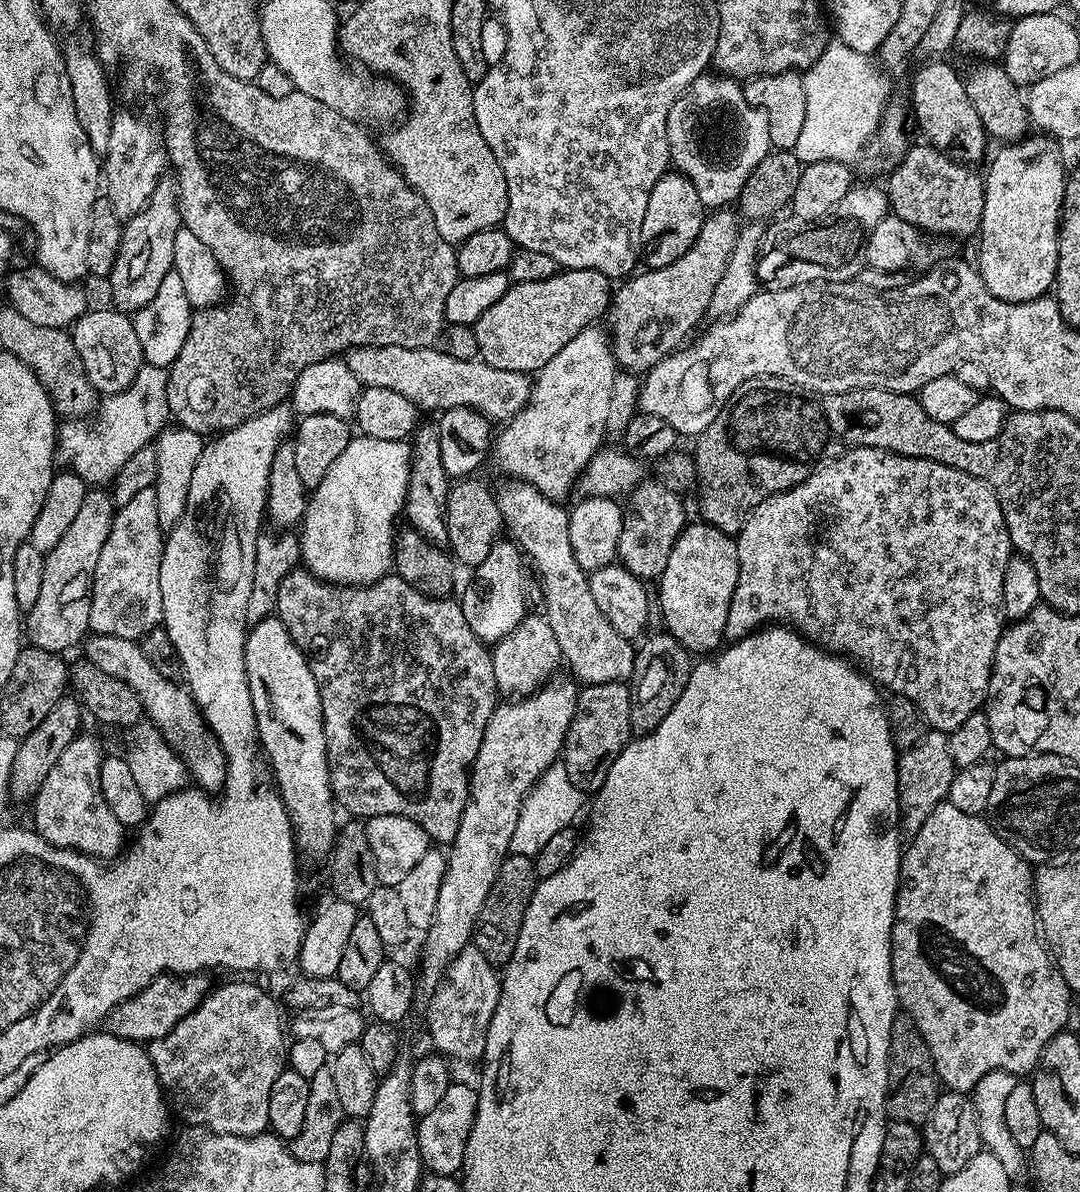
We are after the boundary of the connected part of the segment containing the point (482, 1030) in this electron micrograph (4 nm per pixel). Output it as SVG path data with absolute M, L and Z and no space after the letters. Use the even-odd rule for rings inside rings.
M469 946L457 953L448 964L439 983L431 989L424 1020L428 1023L428 1036L439 1055L449 1061L483 1061L486 1050L486 1030L500 997L501 973L486 959L482 950Z

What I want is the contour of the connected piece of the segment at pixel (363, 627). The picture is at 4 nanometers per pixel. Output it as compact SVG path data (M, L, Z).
M297 566L290 574L286 574L286 578L282 578L282 586L278 586L275 615L279 616L286 626L290 638L294 638L298 650L302 650L310 666L310 674L314 674L314 682L318 682L318 694L322 698L322 722L326 734L326 758L330 766L332 795L337 805L356 818L378 814L398 814L402 818L410 818L418 822L422 830L426 830L429 841L440 846L451 845L452 839L458 834L462 812L468 801L470 769L482 746L490 714L498 703L491 651L474 634L474 630L470 630L466 623L466 614L462 614L459 599L429 596L421 588L416 588L395 574L383 576L372 584L349 586L320 580L307 568Z

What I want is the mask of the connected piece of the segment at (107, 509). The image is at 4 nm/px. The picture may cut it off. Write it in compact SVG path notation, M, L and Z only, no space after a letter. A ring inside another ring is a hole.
M90 490L86 494L86 498L82 498L82 510L78 510L78 514L74 517L72 525L66 529L66 534L58 541L58 546L54 546L54 550L50 550L44 557L44 569L42 570L42 587L38 593L38 598L34 602L34 606L26 614L26 640L33 648L41 648L47 652L54 652L57 654L67 653L67 648L72 648L81 643L89 635L90 629L88 623L90 622L90 602L92 601L92 583L94 582L94 566L98 566L98 554L102 554L102 546L106 546L106 538L110 534L110 526L112 525L112 518L114 515L114 505L112 503L111 495L104 490Z

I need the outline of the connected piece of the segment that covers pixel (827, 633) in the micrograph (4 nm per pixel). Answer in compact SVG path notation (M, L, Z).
M849 448L836 459L819 465L802 483L762 501L746 518L735 541L738 586L734 586L734 598L730 598L730 610L726 614L725 641L741 640L769 622L795 628L817 648L855 662L881 689L889 688L889 693L910 698L910 702L918 706L925 725L938 732L958 730L970 714L981 711L992 673L994 650L1002 631L1003 575L1014 552L1002 506L990 486L962 470L942 466L942 462L894 454L881 448Z

